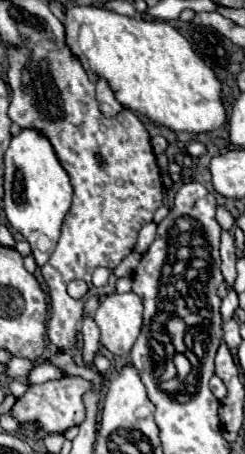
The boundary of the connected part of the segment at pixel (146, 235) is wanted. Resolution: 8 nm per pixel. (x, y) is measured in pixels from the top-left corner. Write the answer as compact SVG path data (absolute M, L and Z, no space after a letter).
M147 223L141 231L139 231L139 239L137 239L137 245L135 245L134 250L137 253L145 253L149 249L149 245L153 243L155 235L157 235L157 225L155 223Z

